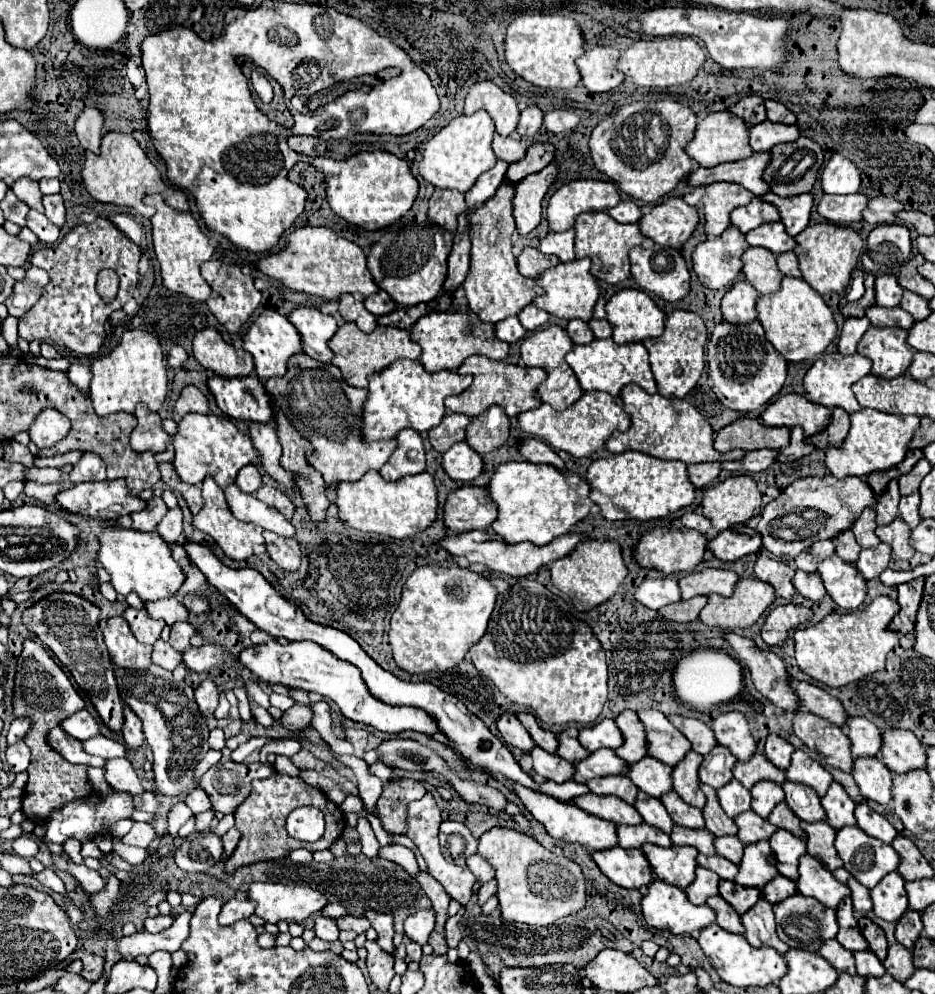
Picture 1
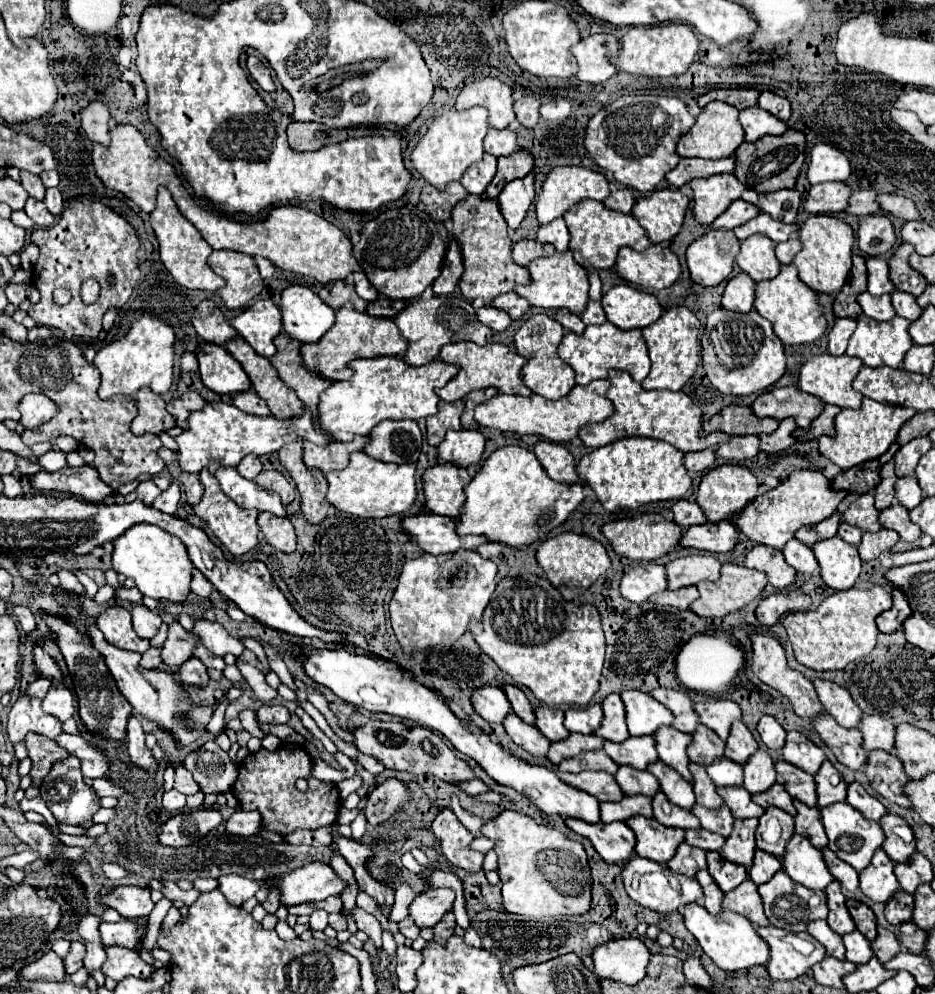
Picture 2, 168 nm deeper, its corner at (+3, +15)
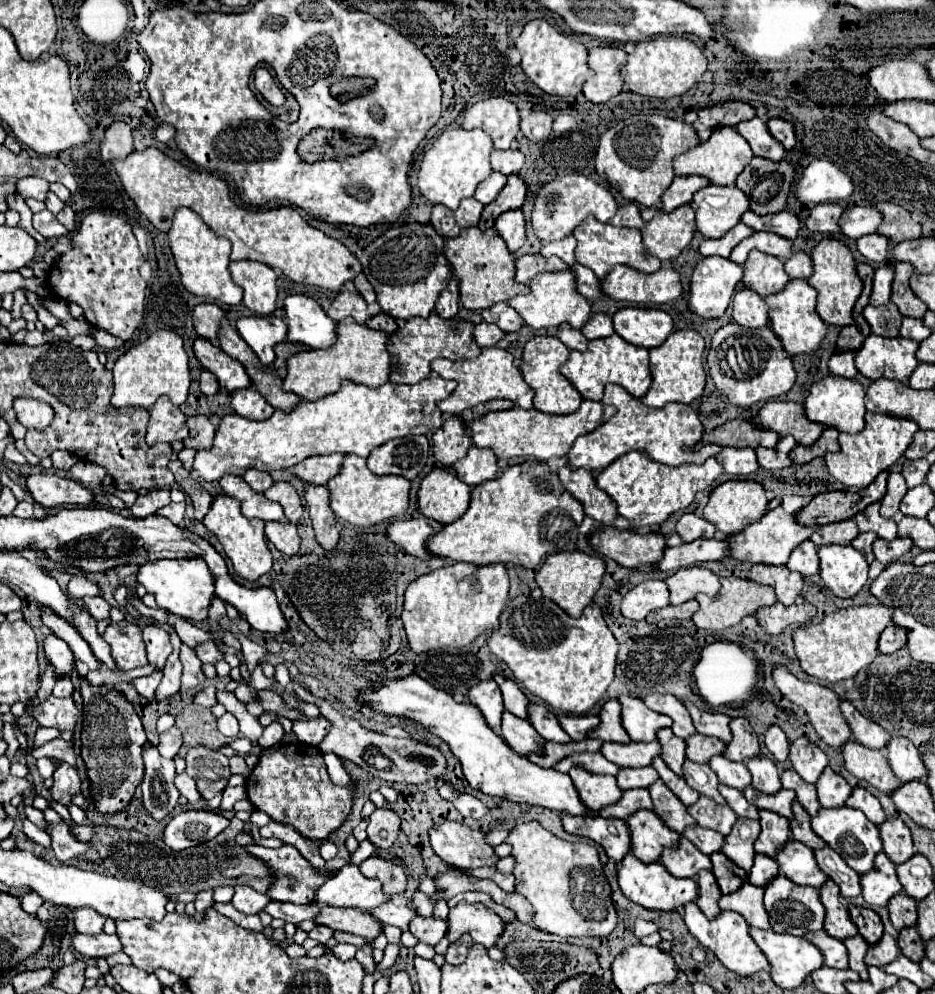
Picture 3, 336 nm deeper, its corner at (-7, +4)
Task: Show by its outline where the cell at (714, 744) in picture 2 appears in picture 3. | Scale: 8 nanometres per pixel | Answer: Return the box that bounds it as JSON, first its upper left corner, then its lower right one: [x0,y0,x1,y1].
[687,735,725,763]

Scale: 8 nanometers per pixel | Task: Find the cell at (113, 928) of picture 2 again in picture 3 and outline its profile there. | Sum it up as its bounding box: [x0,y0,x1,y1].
[73,933,123,957]

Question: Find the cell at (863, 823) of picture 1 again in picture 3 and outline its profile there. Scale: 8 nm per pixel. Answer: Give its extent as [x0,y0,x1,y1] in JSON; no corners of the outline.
[845,787,887,825]

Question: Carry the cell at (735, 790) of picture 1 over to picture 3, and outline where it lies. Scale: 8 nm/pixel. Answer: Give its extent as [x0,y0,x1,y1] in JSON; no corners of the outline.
[709,755,751,791]

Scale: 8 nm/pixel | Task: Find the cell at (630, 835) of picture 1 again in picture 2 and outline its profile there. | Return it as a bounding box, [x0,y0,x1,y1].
[599,794,653,822]

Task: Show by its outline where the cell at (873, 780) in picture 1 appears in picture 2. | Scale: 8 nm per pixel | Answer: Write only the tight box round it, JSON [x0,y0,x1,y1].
[863,752,913,808]

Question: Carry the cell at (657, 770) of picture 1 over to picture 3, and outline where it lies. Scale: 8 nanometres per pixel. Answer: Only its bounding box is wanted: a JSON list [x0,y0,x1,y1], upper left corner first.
[601,741,661,767]

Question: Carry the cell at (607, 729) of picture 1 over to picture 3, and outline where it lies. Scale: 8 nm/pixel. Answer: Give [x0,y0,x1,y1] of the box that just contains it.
[559,715,601,741]

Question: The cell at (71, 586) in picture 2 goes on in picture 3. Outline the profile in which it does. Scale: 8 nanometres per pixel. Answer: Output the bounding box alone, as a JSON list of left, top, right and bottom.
[83,597,111,621]

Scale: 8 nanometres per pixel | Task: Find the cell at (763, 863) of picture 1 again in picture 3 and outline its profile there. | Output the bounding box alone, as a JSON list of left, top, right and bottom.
[723,819,761,871]

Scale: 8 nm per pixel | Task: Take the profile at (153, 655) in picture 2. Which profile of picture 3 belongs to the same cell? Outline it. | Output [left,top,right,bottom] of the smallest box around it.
[133,671,163,701]

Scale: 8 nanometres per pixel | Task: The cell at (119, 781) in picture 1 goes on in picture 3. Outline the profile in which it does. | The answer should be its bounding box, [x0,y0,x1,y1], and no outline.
[31,737,77,769]

